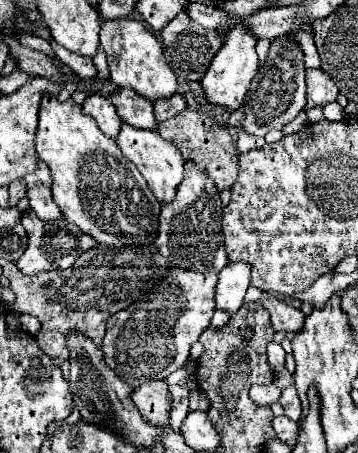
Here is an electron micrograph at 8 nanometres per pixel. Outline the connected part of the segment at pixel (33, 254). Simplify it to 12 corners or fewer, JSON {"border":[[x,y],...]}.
{"border":[[32,210],[20,222],[28,248],[24,274],[72,268],[98,246],[66,218],[44,222]]}

